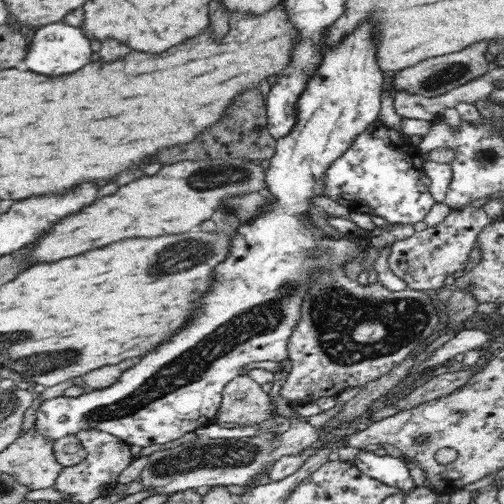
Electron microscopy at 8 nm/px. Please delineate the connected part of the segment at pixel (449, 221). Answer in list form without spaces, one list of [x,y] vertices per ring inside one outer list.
[[[466,206],[451,210],[445,219],[434,228],[415,232],[410,237],[397,240],[390,246],[388,263],[391,271],[402,278],[413,290],[438,291],[445,285],[447,277],[457,271],[466,270],[469,255],[480,231],[491,221],[484,208]]]

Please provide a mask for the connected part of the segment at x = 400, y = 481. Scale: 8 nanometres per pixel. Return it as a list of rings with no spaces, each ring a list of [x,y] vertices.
[[[391,455],[355,457],[353,465],[370,478],[375,478],[388,486],[395,486],[403,492],[414,488],[414,480],[410,476],[407,463],[401,458],[394,458]]]

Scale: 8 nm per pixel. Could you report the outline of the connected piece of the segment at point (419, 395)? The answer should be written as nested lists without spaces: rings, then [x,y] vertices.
[[[488,363],[478,368],[464,368],[451,373],[442,373],[435,375],[432,379],[424,383],[421,387],[413,390],[405,398],[400,399],[394,406],[400,410],[411,409],[420,404],[425,404],[430,400],[435,400],[454,392],[461,386],[464,386],[470,378],[478,371],[481,371]]]

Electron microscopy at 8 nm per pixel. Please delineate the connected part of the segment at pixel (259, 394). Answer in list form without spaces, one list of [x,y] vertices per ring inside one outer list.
[[[240,375],[228,381],[216,423],[252,424],[268,420],[275,414],[270,409],[269,394],[251,377]]]

